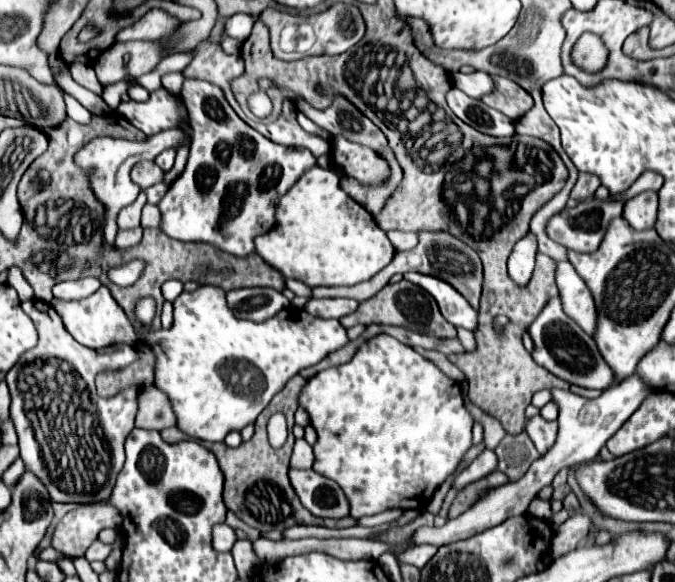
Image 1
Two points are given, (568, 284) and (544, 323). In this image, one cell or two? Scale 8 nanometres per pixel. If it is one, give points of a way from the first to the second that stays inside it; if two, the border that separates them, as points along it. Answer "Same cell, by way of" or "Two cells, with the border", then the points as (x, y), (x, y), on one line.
Two cells, with the border (558, 295), (561, 297), (565, 314), (575, 322), (578, 322), (578, 325), (587, 334), (592, 335)

